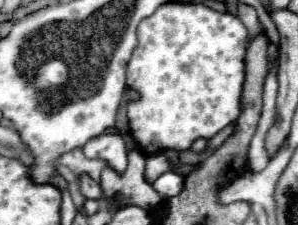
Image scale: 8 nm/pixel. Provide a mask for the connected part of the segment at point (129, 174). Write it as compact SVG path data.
M129 151L127 159L129 159L129 165L123 173L117 173L109 165L103 167L101 187L103 187L105 195L121 193L125 205L137 205L137 207L143 207L143 209L153 209L163 199L143 177L145 157L137 151Z

